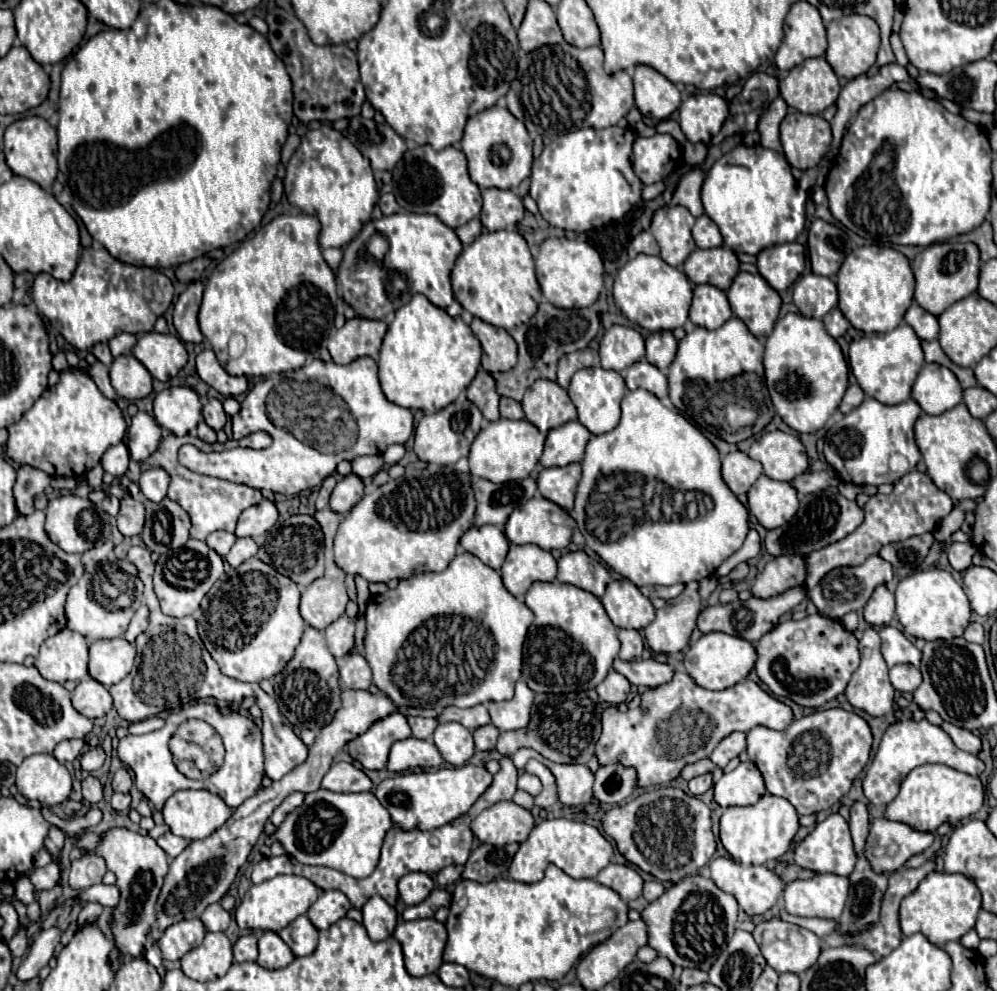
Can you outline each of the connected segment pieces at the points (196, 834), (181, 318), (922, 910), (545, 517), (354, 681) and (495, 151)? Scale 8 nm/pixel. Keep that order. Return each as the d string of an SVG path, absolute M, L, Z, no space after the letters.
M177 791L165 801L161 815L171 833L193 841L219 829L229 819L231 809L209 791Z
M191 281L175 303L173 323L175 323L177 333L183 337L183 341L191 341L191 343L203 341L203 335L199 331L199 323L197 323L201 295L203 295L203 283Z
M929 873L901 903L901 931L903 935L913 935L917 931L925 933L931 943L943 947L947 941L961 939L967 931L975 927L977 913L981 909L981 893L971 879L959 873Z
M533 497L531 501L527 501L525 505L521 505L519 509L515 509L505 525L505 535L511 543L517 545L527 545L527 543L535 543L541 549L565 549L571 541L573 535L573 527L571 527L571 519L569 515L555 503L547 501L545 497Z
M351 655L341 665L341 683L347 689L369 689L371 685L371 667L367 665L363 655Z
M491 107L475 117L467 119L465 135L461 139L461 149L469 161L469 175L481 187L499 187L499 189L515 189L525 177L531 175L531 137L525 125L511 117L509 109Z

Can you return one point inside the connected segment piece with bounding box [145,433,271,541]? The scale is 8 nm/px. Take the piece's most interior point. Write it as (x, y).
(213, 504)

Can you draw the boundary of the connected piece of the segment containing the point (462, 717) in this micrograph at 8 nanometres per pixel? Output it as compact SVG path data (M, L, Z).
M475 705L475 707L469 707L469 709L459 709L459 707L447 707L441 711L441 715L437 717L441 723L445 721L457 721L461 723L463 727L467 727L469 731L481 727L481 725L487 725L491 719L489 719L489 713L487 713L487 707L485 705Z

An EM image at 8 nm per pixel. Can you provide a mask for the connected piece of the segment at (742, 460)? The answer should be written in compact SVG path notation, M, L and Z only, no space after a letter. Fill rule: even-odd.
M733 451L723 457L723 479L735 495L745 495L761 473L763 467L759 461L743 451Z

